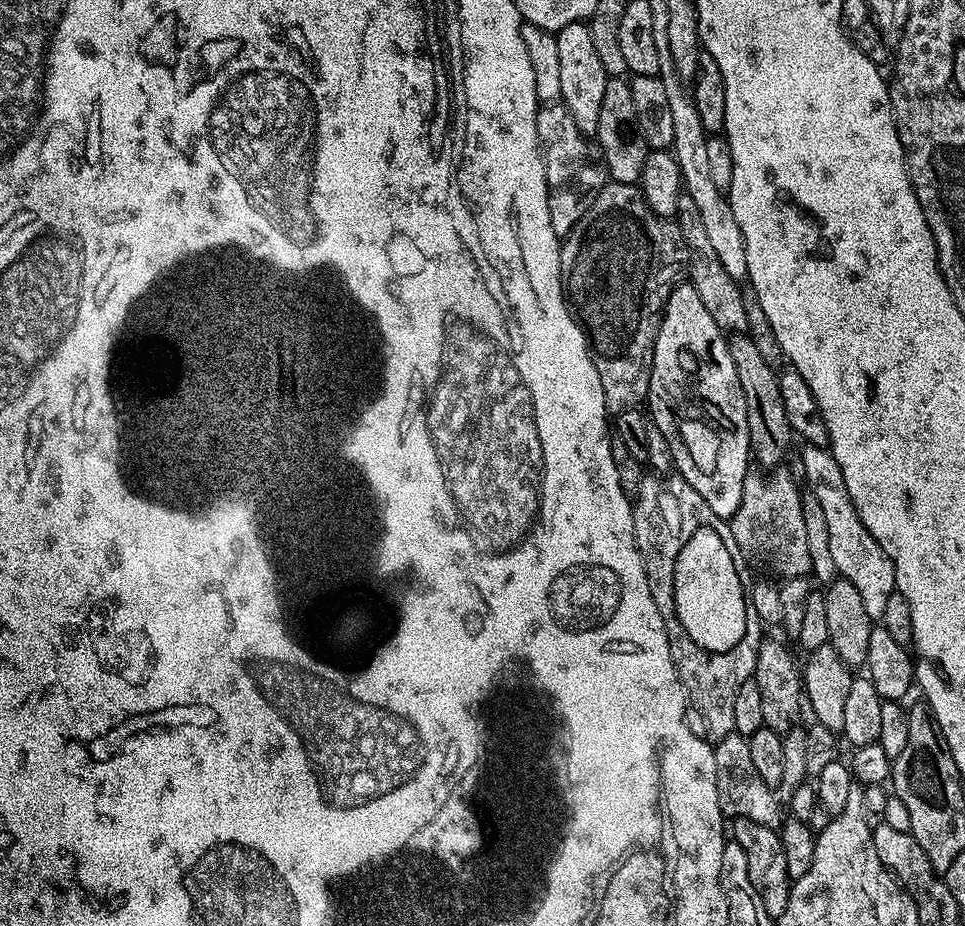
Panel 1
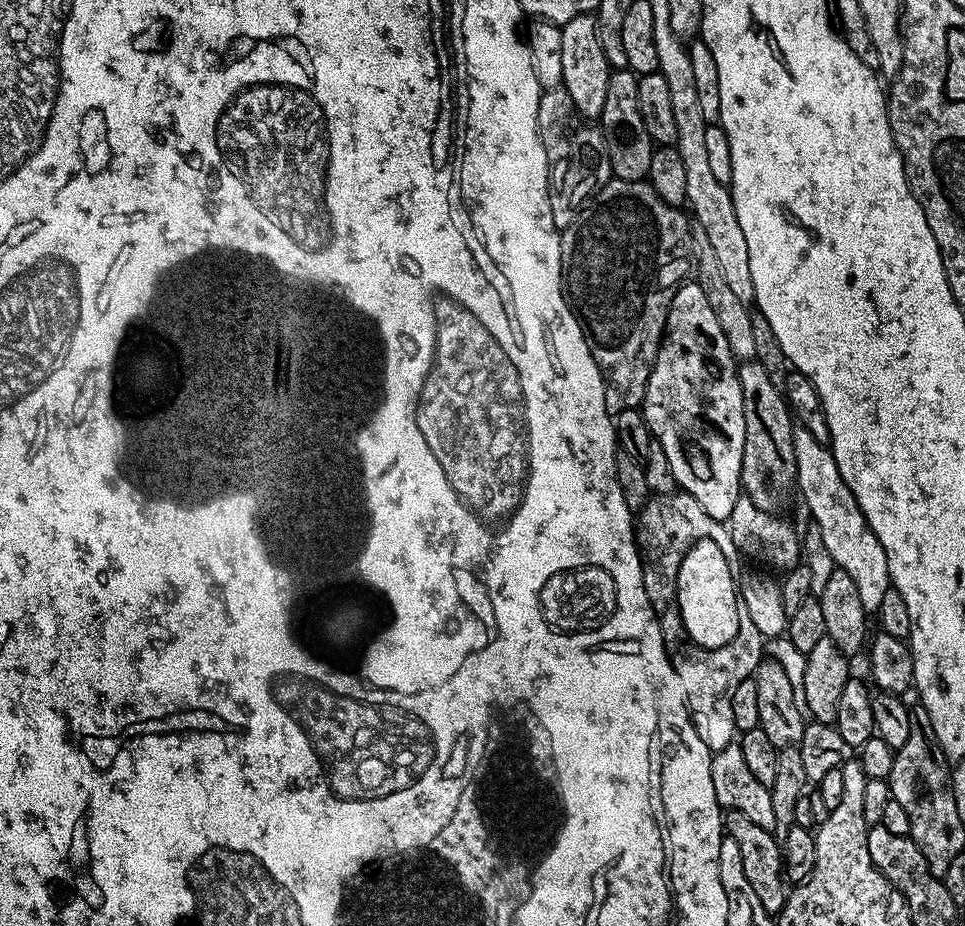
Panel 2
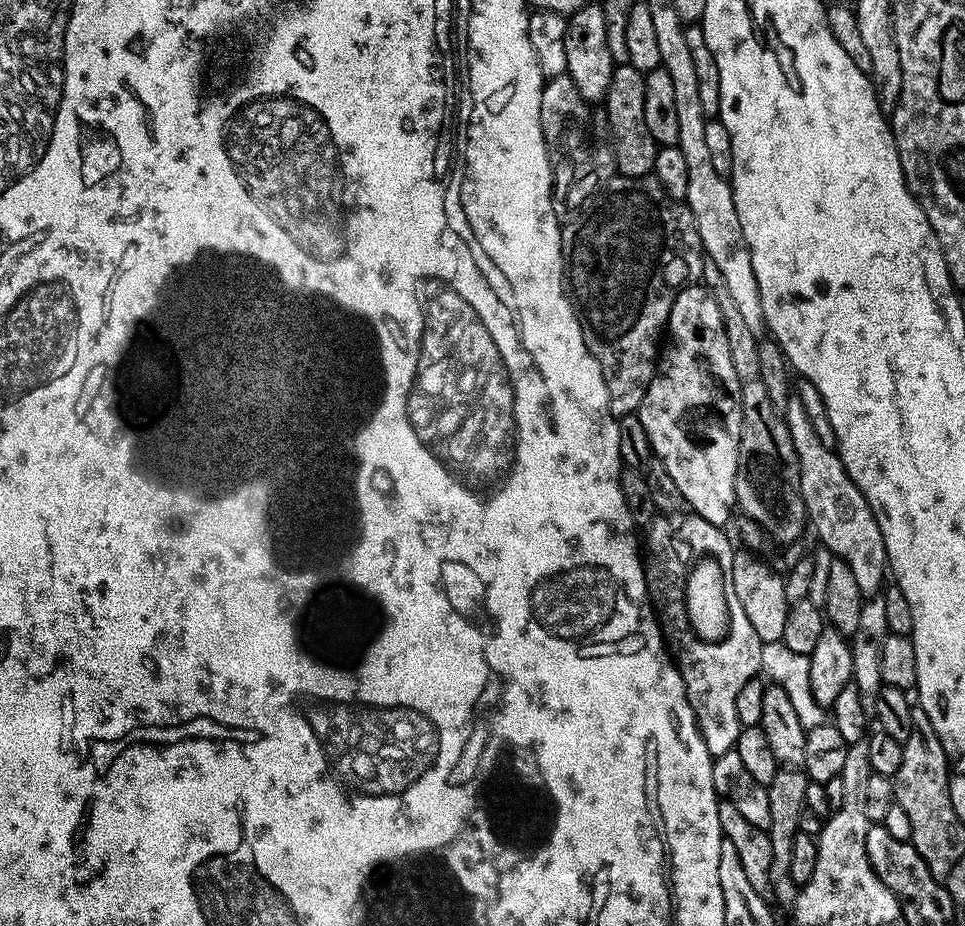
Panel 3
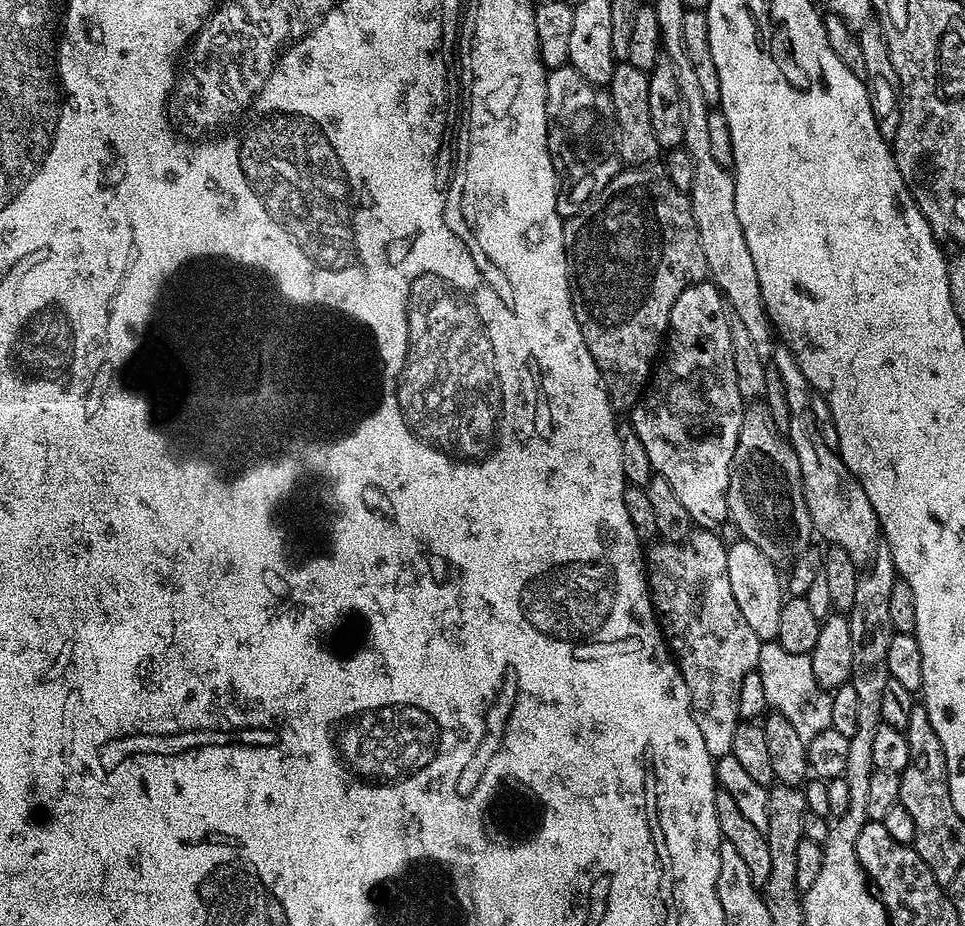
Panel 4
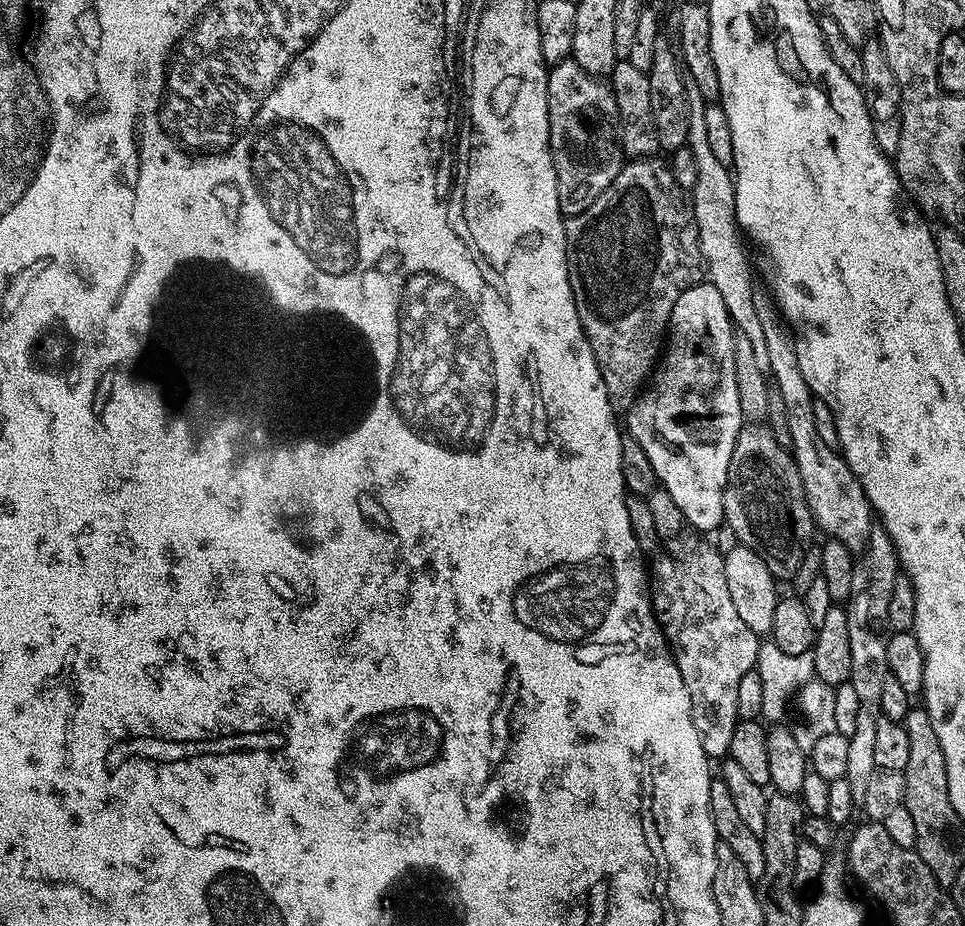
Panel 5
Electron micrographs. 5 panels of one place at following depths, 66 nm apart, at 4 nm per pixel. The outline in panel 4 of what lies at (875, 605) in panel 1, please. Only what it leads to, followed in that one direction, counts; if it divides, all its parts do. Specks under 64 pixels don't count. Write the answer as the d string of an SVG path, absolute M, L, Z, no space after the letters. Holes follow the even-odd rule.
M773 347L770 364L781 375L786 400L789 402L790 426L786 435L793 450L798 454L804 497L806 506L810 510L815 535L819 539L821 536L822 539L829 540L827 543L833 548L846 550L846 554L850 554L850 558L854 558L858 566L867 566L871 564L882 540L880 523L874 514L874 506L870 506L870 498L866 498L866 490L862 490L854 473L842 462L839 451L822 442L822 434L818 434L818 426L812 413L814 392L806 374L802 374L802 366L798 366L796 355L791 347Z

